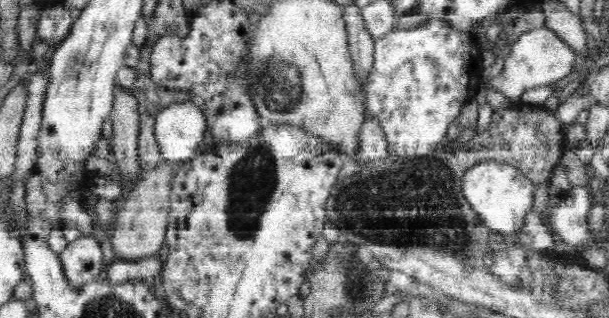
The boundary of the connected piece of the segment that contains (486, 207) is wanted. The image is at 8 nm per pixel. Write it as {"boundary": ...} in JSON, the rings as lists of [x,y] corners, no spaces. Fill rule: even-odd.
{"boundary":[[[484,159],[468,167],[461,181],[466,201],[484,220],[486,227],[511,235],[523,225],[522,219],[533,203],[534,184],[513,165],[497,159]]]}

